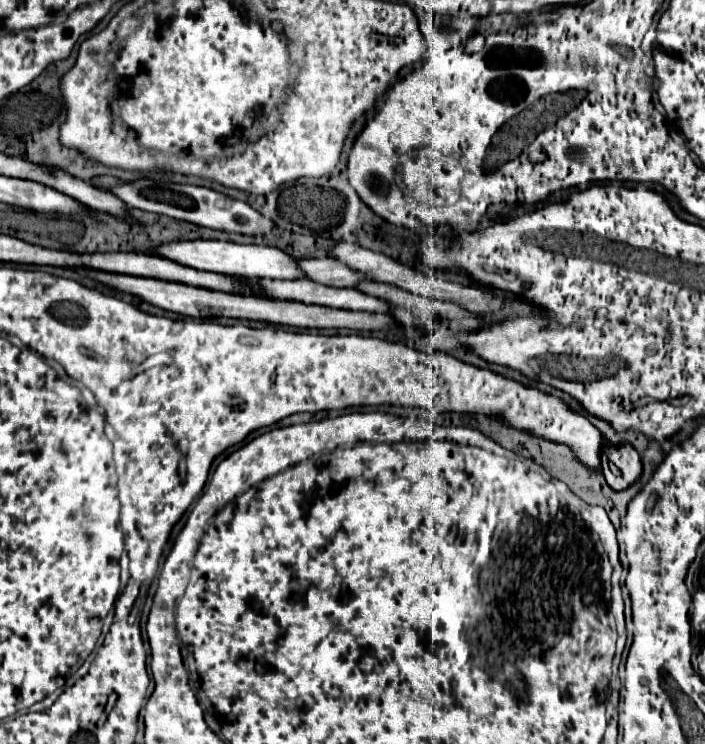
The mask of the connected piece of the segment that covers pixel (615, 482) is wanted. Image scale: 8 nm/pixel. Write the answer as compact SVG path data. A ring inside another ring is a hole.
M602 440L600 460L602 460L602 472L606 476L606 482L614 490L628 488L642 472L640 454L634 450L630 442L614 446L608 440Z

